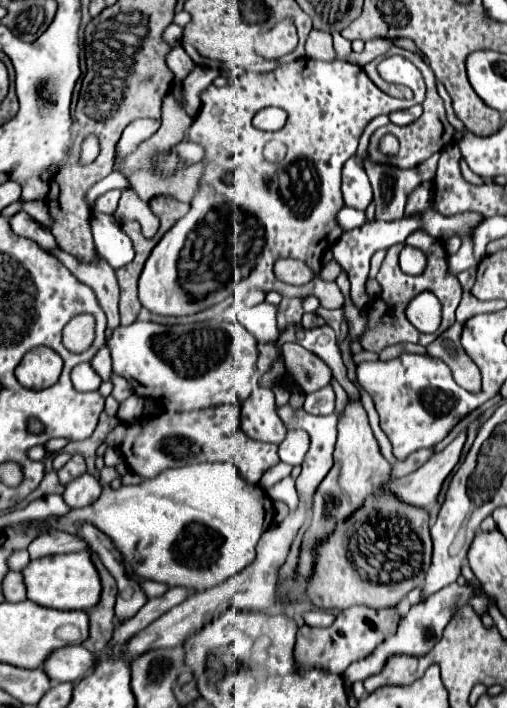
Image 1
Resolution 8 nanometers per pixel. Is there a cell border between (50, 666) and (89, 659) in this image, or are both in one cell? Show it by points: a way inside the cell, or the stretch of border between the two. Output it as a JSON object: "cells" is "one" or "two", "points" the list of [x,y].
{"cells":"one","points":[[64,669]]}

